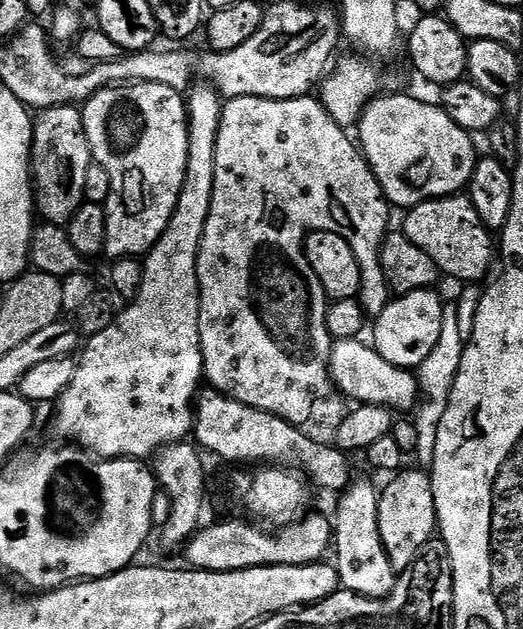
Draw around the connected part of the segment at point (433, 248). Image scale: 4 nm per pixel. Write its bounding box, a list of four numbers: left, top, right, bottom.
[403,196,495,284]

